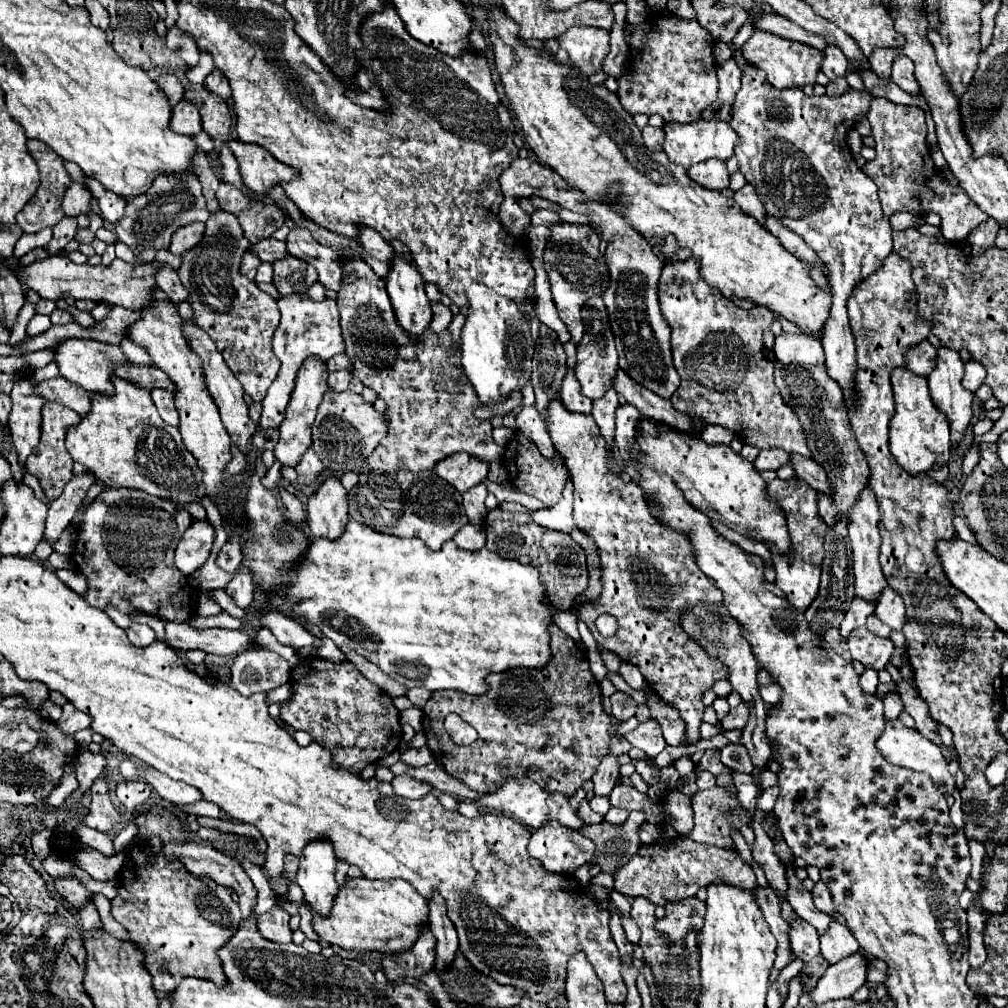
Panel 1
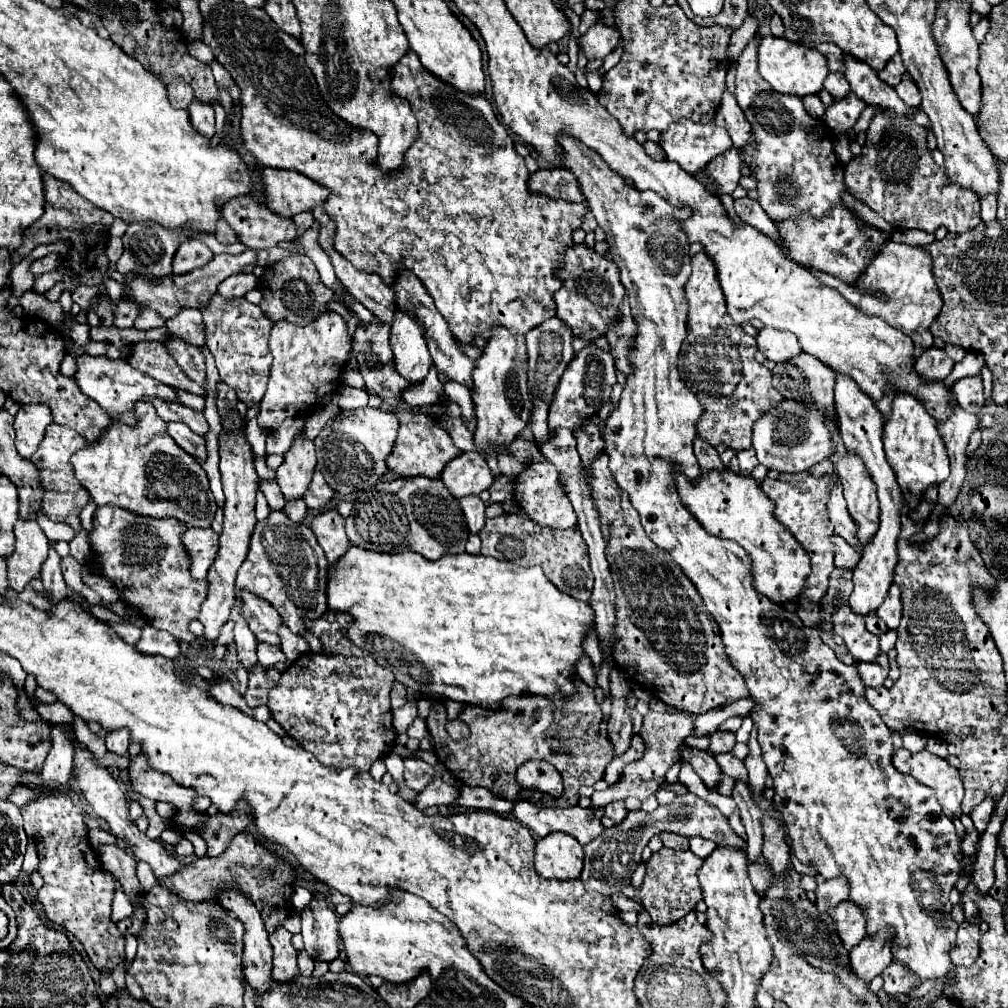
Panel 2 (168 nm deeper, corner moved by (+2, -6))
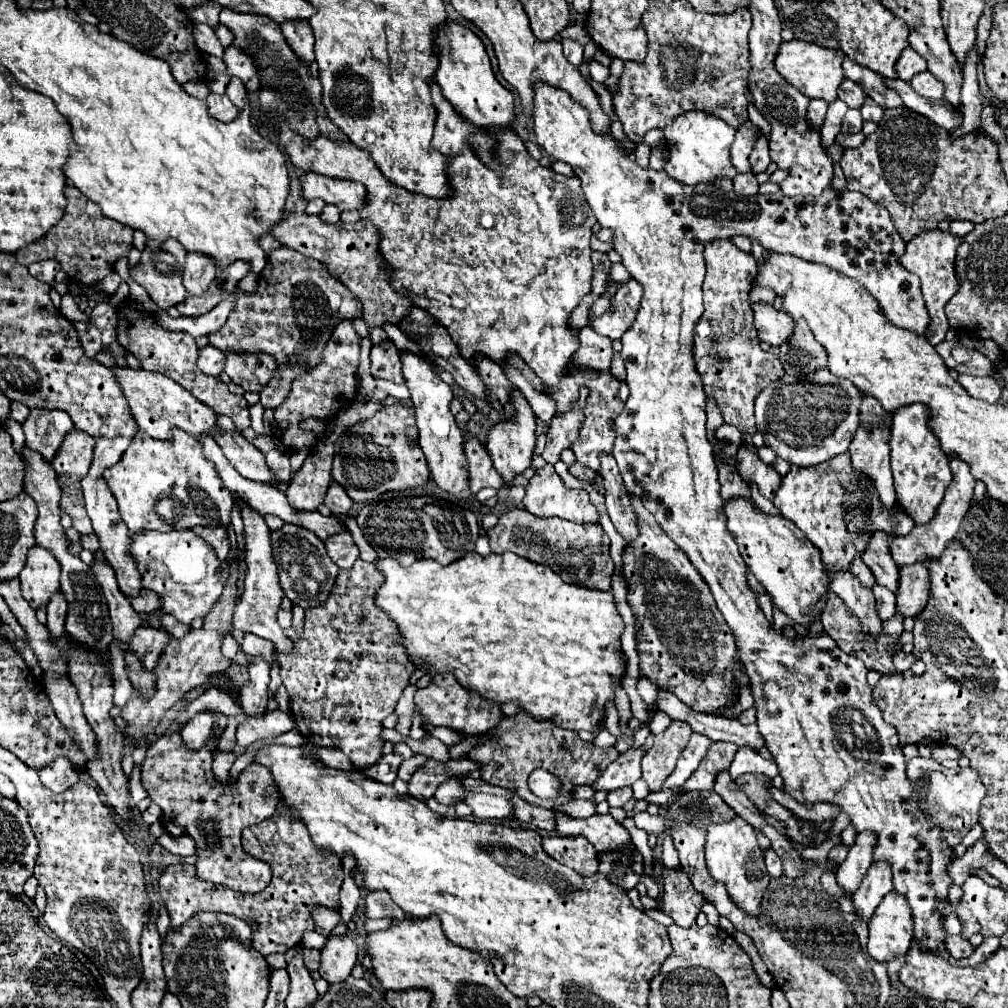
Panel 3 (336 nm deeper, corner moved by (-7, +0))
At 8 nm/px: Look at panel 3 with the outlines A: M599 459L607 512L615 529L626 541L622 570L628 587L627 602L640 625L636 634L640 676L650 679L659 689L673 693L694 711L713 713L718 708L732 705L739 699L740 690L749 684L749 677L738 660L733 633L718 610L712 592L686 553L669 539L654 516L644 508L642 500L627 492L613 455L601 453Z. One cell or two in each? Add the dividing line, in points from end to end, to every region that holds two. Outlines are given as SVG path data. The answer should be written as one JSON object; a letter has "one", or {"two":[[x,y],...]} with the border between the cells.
{"A":{"two":[[627,492],[629,509],[634,515],[637,535],[626,542]]}}

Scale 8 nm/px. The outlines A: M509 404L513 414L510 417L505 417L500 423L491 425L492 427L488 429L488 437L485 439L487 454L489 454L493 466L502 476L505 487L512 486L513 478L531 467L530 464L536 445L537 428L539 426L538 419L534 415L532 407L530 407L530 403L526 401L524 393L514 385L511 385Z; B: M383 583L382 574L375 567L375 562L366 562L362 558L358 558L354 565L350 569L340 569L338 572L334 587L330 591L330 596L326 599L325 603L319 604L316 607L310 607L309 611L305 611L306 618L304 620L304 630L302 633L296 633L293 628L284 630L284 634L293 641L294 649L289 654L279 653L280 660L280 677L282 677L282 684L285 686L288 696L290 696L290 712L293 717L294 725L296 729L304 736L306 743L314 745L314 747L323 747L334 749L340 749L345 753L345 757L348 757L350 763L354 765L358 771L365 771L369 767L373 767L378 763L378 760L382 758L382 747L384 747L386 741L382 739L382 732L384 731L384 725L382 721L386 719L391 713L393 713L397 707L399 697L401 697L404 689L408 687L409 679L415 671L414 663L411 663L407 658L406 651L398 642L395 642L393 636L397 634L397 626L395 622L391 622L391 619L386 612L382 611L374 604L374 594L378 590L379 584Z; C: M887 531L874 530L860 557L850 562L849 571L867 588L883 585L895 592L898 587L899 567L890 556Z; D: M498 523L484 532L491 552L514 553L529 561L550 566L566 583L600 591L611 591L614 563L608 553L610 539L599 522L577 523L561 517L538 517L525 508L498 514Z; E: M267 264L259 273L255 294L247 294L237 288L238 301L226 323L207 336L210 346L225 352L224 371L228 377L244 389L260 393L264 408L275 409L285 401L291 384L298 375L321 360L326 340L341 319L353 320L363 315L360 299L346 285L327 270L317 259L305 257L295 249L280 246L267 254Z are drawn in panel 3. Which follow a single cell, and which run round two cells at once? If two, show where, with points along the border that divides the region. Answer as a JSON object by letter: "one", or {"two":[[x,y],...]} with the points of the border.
{"A":"one","B":"one","C":{"two":[[861,557],[861,560],[871,572],[877,584]]},"D":"one","E":{"two":[[225,352],[265,351],[276,359],[276,369],[260,392]]}}

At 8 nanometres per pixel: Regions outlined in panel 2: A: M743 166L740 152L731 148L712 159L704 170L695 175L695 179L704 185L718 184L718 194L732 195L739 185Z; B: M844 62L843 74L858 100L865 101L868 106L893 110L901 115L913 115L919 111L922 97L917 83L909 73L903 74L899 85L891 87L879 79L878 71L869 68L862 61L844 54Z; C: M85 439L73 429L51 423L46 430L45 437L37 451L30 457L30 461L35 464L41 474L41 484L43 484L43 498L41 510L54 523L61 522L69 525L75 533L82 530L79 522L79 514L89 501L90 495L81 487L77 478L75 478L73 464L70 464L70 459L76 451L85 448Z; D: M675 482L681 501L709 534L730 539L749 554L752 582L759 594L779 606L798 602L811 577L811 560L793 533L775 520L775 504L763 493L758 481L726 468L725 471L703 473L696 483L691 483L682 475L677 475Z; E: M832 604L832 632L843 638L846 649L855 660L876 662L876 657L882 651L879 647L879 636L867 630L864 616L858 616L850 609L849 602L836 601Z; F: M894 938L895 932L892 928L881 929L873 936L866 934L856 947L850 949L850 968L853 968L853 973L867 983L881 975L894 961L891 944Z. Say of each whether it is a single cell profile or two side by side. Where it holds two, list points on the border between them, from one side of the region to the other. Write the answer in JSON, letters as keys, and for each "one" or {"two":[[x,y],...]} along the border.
{"A":"one","B":{"two":[[894,87],[897,95],[905,103],[909,106],[918,107]]},"C":"one","D":"one","E":"one","F":"one"}

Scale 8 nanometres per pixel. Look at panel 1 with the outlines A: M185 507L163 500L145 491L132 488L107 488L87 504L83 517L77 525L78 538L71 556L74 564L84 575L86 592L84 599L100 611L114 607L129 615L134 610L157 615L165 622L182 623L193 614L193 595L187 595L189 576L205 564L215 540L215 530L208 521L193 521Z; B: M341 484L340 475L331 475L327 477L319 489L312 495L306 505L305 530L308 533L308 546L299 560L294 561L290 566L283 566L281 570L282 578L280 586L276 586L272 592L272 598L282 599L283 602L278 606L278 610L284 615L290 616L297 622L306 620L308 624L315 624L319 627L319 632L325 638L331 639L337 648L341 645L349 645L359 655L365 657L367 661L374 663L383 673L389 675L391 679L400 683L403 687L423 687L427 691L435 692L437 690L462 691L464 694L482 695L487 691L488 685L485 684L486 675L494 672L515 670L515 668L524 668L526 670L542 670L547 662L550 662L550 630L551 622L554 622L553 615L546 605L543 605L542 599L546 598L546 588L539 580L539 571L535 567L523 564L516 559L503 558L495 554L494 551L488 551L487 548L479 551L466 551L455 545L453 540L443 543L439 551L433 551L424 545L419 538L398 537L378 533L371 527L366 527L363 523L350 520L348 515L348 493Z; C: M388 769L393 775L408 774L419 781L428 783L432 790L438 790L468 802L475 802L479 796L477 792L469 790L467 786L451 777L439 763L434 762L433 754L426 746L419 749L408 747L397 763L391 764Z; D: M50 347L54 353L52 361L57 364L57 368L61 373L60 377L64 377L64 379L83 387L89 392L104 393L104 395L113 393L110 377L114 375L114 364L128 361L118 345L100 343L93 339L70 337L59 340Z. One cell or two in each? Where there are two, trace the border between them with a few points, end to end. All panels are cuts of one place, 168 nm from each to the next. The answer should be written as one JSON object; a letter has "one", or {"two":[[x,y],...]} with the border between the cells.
{"A":{"two":[[194,522],[184,531],[173,552],[174,566],[188,577]]},"B":{"two":[[349,519],[342,533],[337,538],[331,539],[309,535]]},"C":{"two":[[400,759],[413,766],[433,762]]},"D":"one"}

